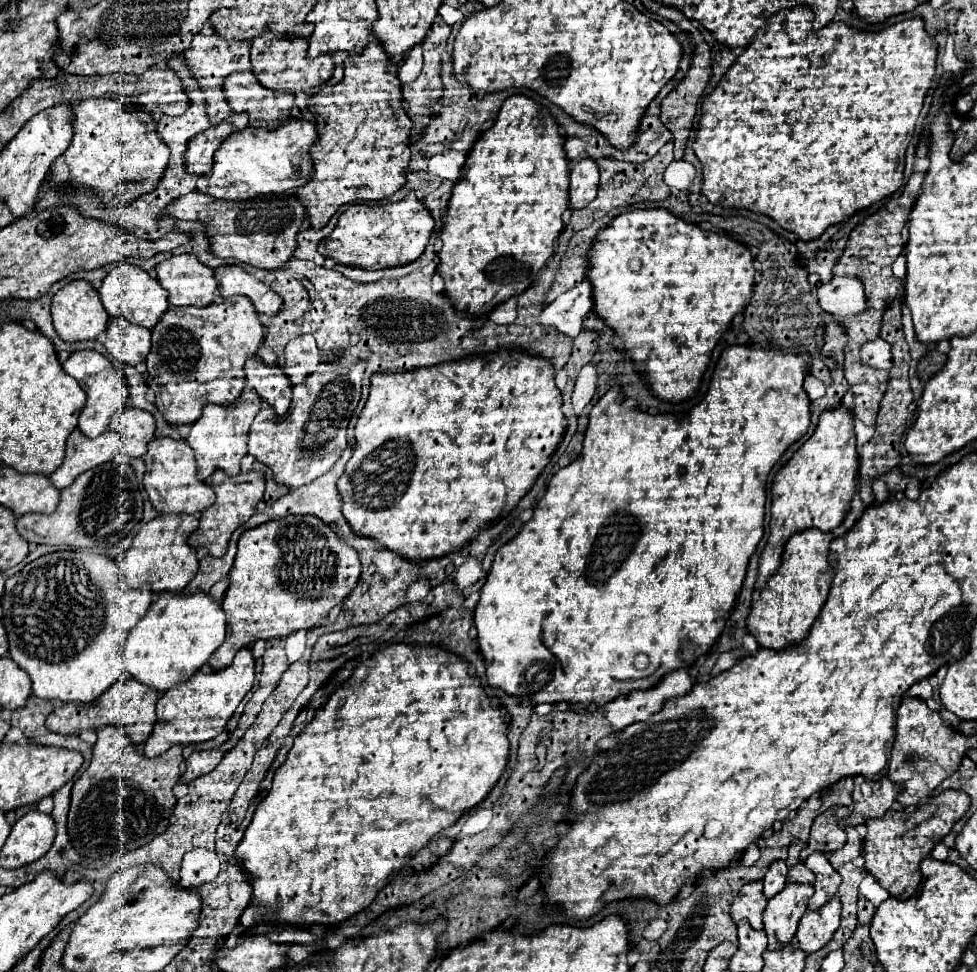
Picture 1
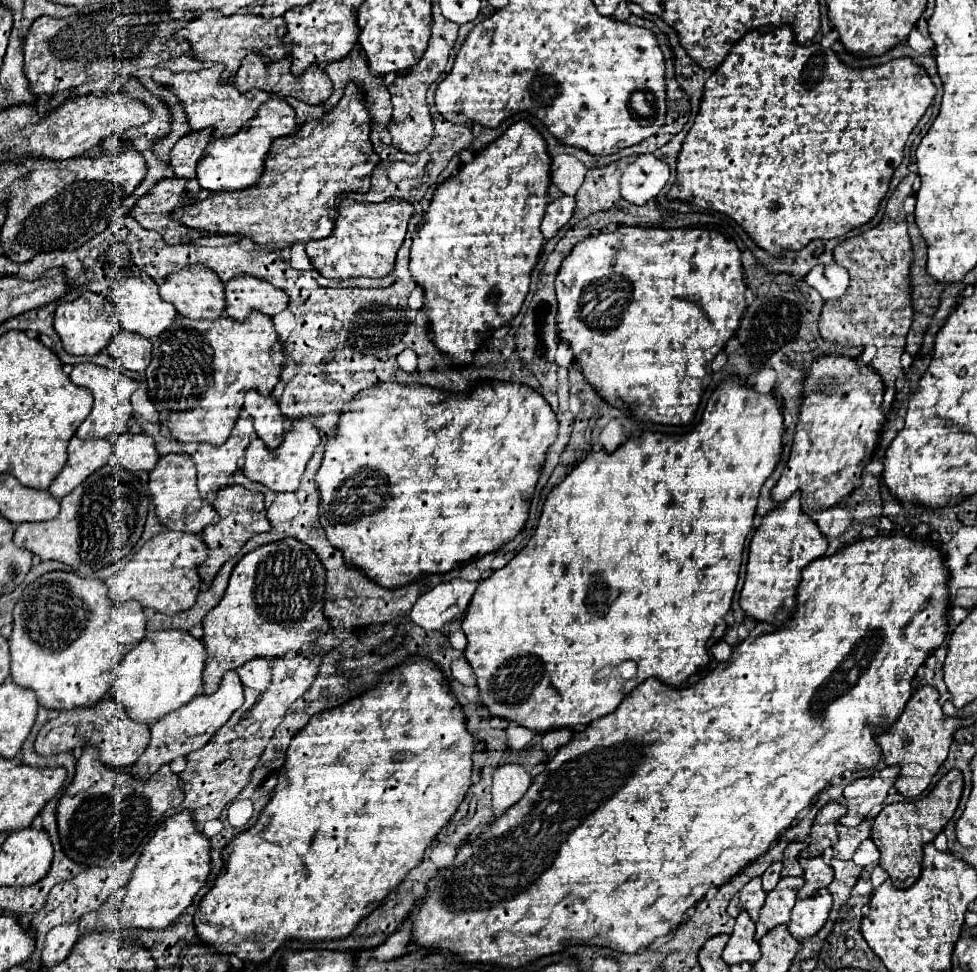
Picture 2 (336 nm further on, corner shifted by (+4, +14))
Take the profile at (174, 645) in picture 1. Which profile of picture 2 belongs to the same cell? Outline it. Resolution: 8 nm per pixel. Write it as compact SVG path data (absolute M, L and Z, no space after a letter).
M163 629L139 641L117 667L115 699L135 721L153 725L165 713L179 709L199 693L207 651L201 639L183 629Z

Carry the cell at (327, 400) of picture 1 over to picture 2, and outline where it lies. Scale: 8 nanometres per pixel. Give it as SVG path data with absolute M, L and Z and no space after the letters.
M315 417L295 419L277 449L269 449L259 437L255 437L249 443L249 447L245 449L243 473L253 481L267 485L271 491L297 491L305 465L319 443L321 443L321 435L319 435L319 429L315 427Z

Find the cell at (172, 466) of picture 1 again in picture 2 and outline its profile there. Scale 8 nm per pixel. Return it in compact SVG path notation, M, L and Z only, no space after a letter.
M169 453L161 455L155 469L149 471L149 491L155 503L155 513L159 521L167 529L187 531L187 533L201 533L205 525L217 521L219 513L213 509L213 505L205 499L201 499L197 491L197 475L191 455L187 453Z

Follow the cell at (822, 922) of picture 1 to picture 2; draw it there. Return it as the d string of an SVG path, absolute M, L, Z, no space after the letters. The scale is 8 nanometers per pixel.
M827 889L817 891L813 897L797 899L791 921L787 925L789 933L797 941L803 941L803 939L815 935L825 925L831 905L833 905L833 897Z

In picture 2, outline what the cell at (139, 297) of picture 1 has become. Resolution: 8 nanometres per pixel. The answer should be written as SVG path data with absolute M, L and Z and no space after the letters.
M135 275L119 277L109 289L109 301L113 303L113 307L117 311L121 329L139 333L139 335L143 335L147 339L157 337L157 333L163 333L171 325L171 321L177 317L177 311L173 309L173 305L169 305L167 301L163 301L159 297L157 283L153 279L149 279L149 275L143 275L143 277L135 277Z

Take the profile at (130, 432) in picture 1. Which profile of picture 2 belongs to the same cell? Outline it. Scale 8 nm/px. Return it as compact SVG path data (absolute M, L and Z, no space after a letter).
M119 433L115 437L115 453L111 465L123 465L129 471L151 471L157 463L159 453L155 441L147 433Z

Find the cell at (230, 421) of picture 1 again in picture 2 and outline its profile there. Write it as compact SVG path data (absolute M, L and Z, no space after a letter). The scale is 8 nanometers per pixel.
M239 417L229 439L223 445L199 443L197 451L191 457L197 465L197 487L203 499L211 497L211 493L229 483L229 477L237 471L239 457L251 443L253 435L253 419Z

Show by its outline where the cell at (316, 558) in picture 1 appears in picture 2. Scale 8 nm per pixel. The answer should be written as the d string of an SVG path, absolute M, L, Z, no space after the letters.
M285 537L243 555L233 567L221 601L203 619L203 643L207 647L205 693L215 693L223 673L241 667L249 659L283 657L327 633L329 619L323 613L323 595L325 567L303 541Z

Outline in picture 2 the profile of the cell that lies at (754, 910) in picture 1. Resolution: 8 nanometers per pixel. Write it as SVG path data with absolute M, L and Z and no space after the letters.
M755 877L751 879L741 891L737 891L733 895L733 899L729 901L729 907L727 907L727 913L731 917L737 917L739 911L747 911L751 915L753 921L757 921L759 917L759 911L763 907L763 901L765 901L765 891L761 889L761 877Z

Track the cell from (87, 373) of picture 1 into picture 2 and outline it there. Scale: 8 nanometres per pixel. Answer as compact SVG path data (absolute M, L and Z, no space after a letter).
M79 363L73 367L71 371L71 381L79 387L87 387L93 397L95 397L95 403L93 403L93 411L89 413L89 417L79 425L77 429L77 437L81 439L101 439L101 437L109 437L113 433L123 433L127 431L127 421L131 417L131 395L135 393L135 389L139 389L139 381L115 371L115 369L109 369L109 367L101 367L101 365L95 365L95 363Z

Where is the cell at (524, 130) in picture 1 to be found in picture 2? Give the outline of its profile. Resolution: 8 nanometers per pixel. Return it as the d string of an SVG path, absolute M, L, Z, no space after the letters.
M521 119L499 139L477 151L471 163L461 165L457 175L435 189L429 209L421 217L423 223L413 233L409 271L425 291L425 309L435 335L433 341L443 353L451 355L455 365L469 363L481 343L519 313L529 293L529 275L545 241L539 225L549 205L549 185L551 155L547 143L529 121Z

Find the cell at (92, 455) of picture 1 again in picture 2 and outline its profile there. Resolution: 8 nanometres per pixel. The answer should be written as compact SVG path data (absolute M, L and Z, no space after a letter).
M77 435L69 441L69 461L67 465L63 467L63 471L53 479L51 487L49 487L49 493L57 499L65 497L67 493L71 493L85 477L89 477L89 473L97 471L101 465L107 463L107 459L111 457L113 453L113 447L109 443L109 439L79 439Z

